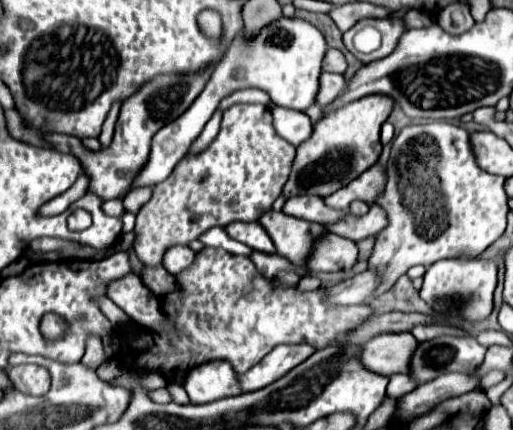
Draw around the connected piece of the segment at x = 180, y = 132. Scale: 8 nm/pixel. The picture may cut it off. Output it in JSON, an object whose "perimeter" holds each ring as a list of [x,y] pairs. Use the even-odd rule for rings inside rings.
{"perimeter":[[[281,18],[273,22],[267,30],[261,30],[257,38],[243,38],[241,34],[233,40],[223,60],[211,72],[211,78],[205,90],[195,98],[191,108],[187,108],[177,120],[163,126],[151,144],[151,156],[145,168],[139,172],[135,186],[149,186],[159,184],[177,166],[177,162],[185,156],[189,144],[199,136],[205,122],[217,110],[221,98],[229,96],[241,88],[261,88],[265,90],[277,106],[305,112],[309,106],[315,104],[319,92],[319,78],[321,78],[321,64],[327,52],[327,42],[323,34],[309,22],[299,18]]]}

